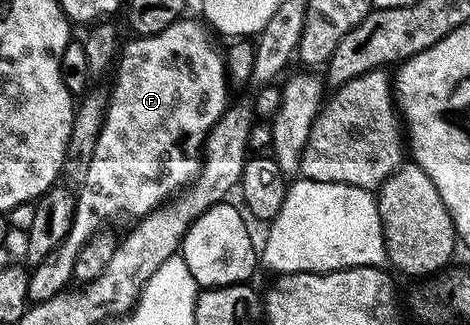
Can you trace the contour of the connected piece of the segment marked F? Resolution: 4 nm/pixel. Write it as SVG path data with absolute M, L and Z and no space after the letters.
M184 16L161 32L132 37L132 42L122 47L113 70L115 83L109 86L107 115L103 118L103 127L91 158L85 163L87 175L83 178L83 187L77 190L69 236L30 271L27 279L28 303L47 301L68 289L81 248L106 227L103 225L110 218L123 213L132 214L133 219L139 220L179 194L198 177L207 134L229 105L229 79L224 55L215 47L211 39L212 31L202 21L199 22Z

